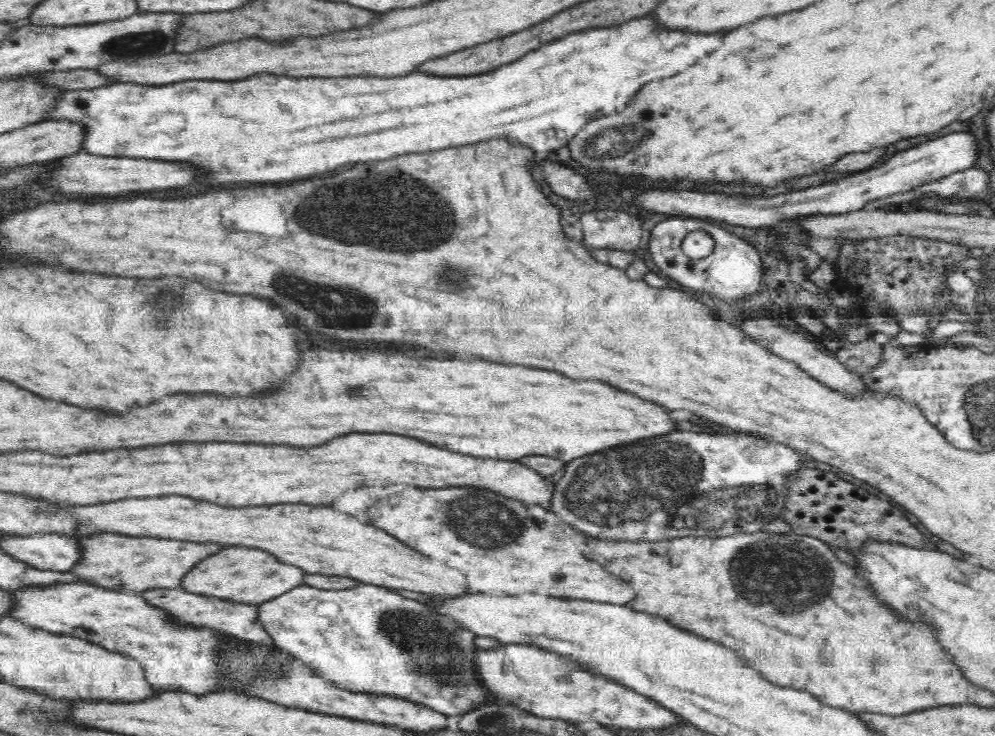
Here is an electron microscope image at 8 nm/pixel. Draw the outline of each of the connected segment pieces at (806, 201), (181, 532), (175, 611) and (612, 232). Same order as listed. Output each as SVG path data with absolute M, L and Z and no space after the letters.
M954 132L926 141L918 148L909 148L882 163L870 172L860 171L860 174L842 176L838 180L822 182L818 186L792 190L789 193L772 197L760 196L718 196L718 194L690 194L690 192L666 192L661 190L636 191L640 194L632 202L654 208L656 212L668 212L676 216L692 216L692 218L714 218L732 226L742 228L774 228L780 224L796 225L802 220L825 216L828 214L848 214L864 209L868 202L878 202L882 198L890 198L896 194L910 192L918 186L944 178L953 172L958 172L974 166L976 162L976 140L964 132Z
M168 496L168 498L136 498L132 502L116 502L102 506L76 508L80 518L90 516L96 522L96 532L120 532L132 536L158 536L158 538L178 538L192 542L210 542L220 546L246 546L262 550L274 556L280 562L294 564L304 572L312 575L340 575L362 580L362 583L372 583L379 587L406 588L406 590L444 590L444 594L456 594L456 590L466 590L460 586L460 578L452 574L452 570L444 570L444 566L436 566L430 558L416 554L402 542L388 538L388 534L380 530L372 530L372 526L364 526L346 514L336 514L324 506L302 506L302 504L284 504L284 506L234 506L223 507L214 502L190 500L184 496Z
M180 588L174 590L146 590L142 598L156 610L164 612L169 624L175 628L189 628L190 630L209 630L213 634L235 636L242 639L272 645L273 640L264 632L256 620L256 606L232 606L226 602L216 602L212 598L200 598L196 594L188 594Z
M588 212L582 214L580 223L586 249L632 252L642 242L640 222L622 212Z

